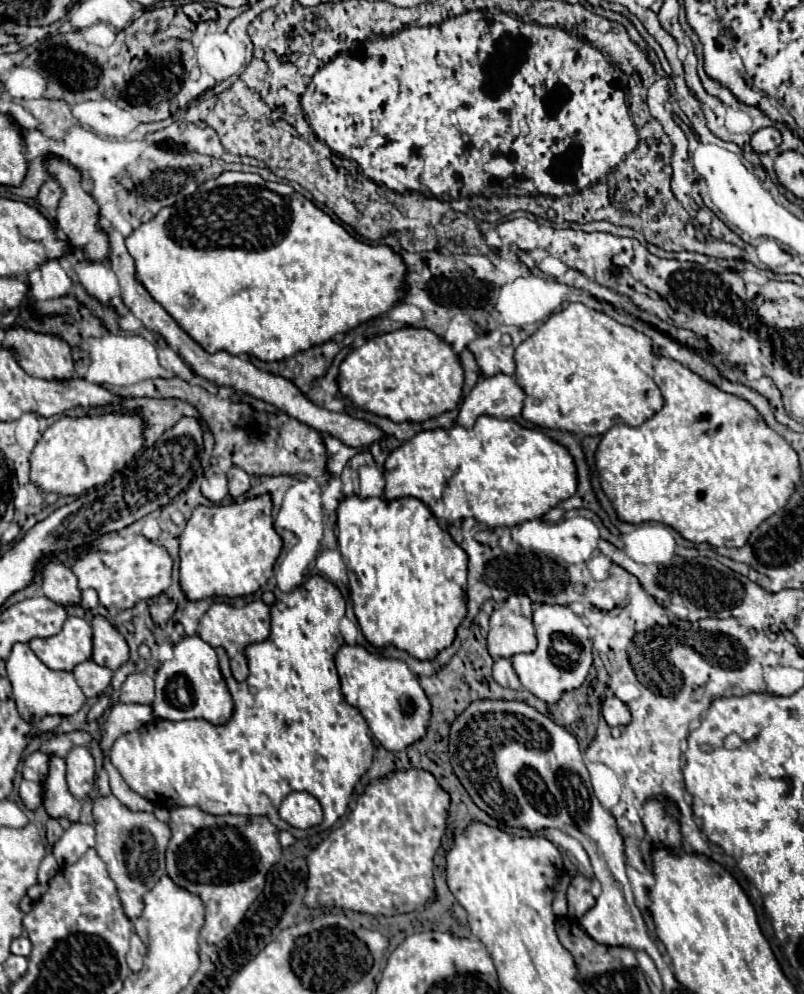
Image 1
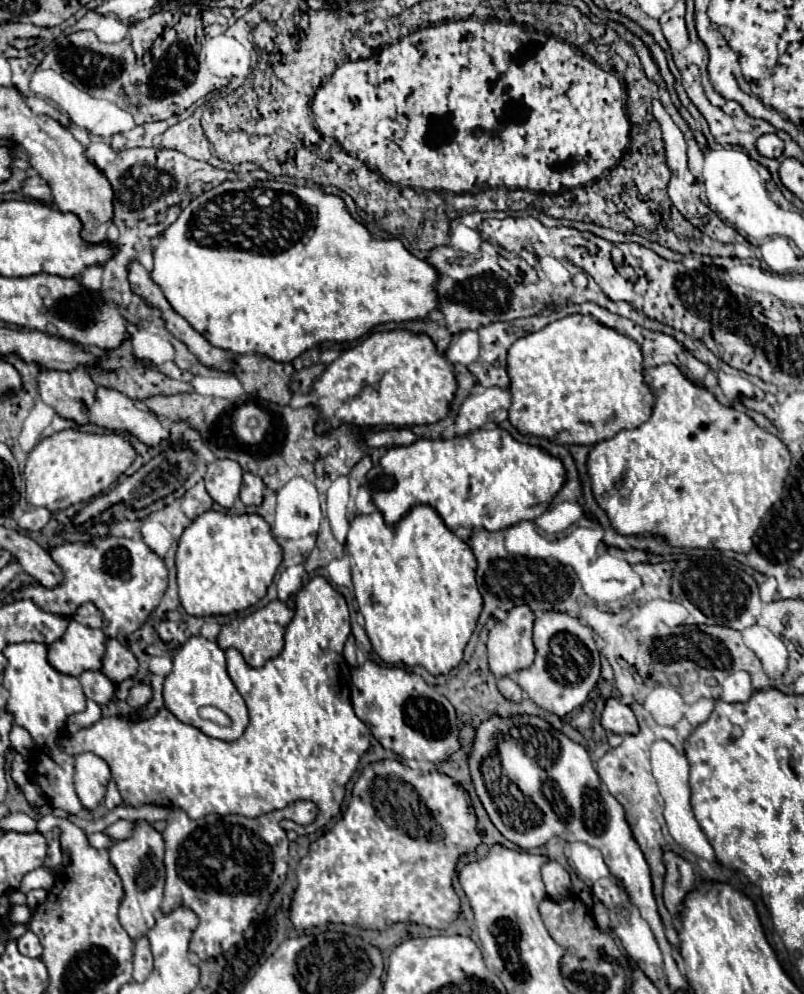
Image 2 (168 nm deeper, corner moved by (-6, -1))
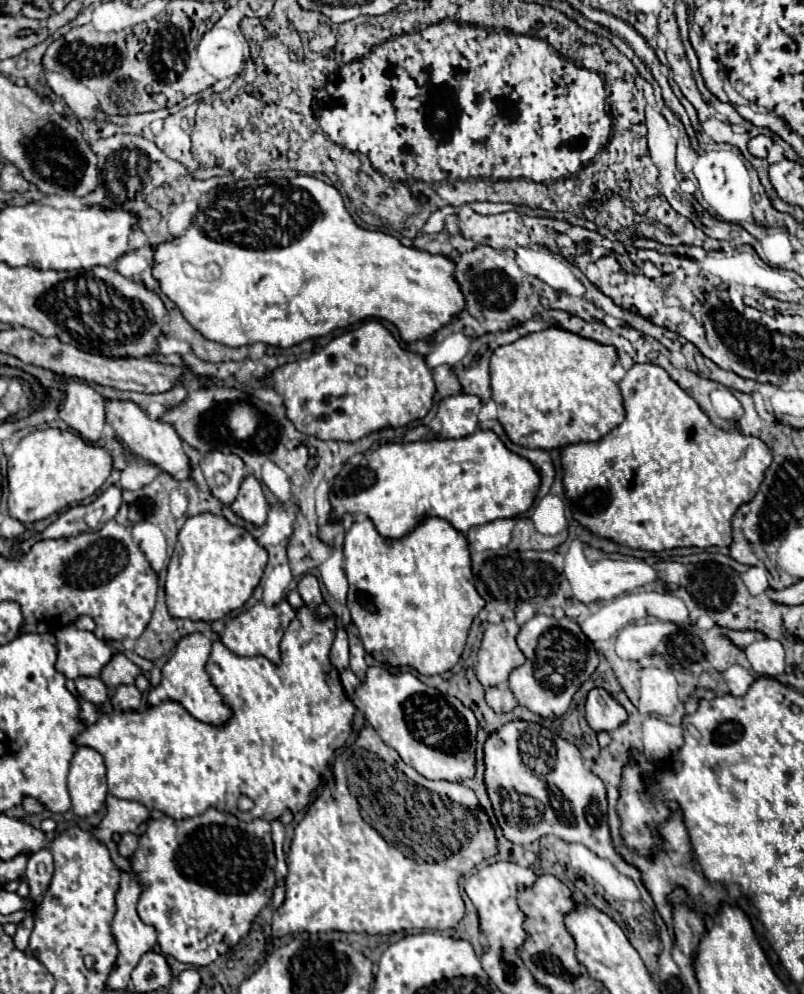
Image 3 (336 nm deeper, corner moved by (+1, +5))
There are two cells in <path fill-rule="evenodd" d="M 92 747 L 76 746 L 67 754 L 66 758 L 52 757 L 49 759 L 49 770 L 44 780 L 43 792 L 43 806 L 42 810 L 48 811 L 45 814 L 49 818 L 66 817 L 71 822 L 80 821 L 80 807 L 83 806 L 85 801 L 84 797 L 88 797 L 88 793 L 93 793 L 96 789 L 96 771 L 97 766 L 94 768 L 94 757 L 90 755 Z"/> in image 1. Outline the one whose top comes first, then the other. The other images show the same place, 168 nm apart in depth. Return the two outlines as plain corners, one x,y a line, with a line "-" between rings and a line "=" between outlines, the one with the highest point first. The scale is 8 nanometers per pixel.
76,746
70,749
65,758
68,790
82,803
92,788
93,793
96,789
97,766
94,768
94,757
90,755
92,750
92,747
=
52,757
49,759
49,770
46,776
46,780
44,780
44,792
43,792
43,806
42,810
48,811
48,814
45,814
46,817
49,818
60,818
66,817
71,822
80,821
80,807
83,806
81,801
78,801
72,793
68,790
68,785
66,782
66,764
65,758
57,758

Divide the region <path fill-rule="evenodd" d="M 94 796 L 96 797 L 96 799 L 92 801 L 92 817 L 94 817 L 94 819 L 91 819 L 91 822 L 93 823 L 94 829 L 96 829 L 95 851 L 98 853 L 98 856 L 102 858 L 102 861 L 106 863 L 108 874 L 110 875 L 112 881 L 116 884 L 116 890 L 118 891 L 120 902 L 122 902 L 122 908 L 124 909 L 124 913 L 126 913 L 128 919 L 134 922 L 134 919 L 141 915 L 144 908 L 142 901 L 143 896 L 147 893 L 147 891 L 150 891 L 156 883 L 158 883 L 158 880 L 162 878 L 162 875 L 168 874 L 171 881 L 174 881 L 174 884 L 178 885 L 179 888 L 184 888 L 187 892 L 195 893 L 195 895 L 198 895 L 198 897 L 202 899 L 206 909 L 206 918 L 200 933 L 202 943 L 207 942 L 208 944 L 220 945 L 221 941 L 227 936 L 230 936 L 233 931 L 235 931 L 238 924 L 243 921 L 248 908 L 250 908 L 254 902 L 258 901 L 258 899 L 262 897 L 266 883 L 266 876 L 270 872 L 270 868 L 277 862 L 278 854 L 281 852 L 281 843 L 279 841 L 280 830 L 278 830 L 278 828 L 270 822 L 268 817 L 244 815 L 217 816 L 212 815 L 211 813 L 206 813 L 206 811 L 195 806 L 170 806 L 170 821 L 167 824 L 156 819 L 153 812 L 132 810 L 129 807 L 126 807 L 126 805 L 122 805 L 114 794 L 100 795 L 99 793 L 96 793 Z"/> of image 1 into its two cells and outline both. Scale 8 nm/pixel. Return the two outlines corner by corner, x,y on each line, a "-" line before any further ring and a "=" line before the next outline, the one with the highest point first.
114,794
94,795
92,817
96,829
95,851
106,863
108,874
116,884
122,908
128,919
134,922
143,911
143,896
167,874
165,854
172,832
167,823
162,823
153,812
132,810
122,805
=
195,806
169,808
168,826
172,838
166,848
166,871
171,881
179,888
198,895
206,909
206,918
201,929
202,943
220,945
221,941
235,931
245,918
248,908
262,897
266,876
278,860
281,852
278,828
268,817
244,815
212,815

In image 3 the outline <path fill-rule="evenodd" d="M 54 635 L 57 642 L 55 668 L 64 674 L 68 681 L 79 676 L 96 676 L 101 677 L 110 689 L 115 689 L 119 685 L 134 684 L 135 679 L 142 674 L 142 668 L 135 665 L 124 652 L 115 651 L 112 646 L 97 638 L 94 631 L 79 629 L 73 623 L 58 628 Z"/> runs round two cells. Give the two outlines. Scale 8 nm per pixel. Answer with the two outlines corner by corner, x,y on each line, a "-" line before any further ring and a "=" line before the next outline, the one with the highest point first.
73,624
54,632
57,642
55,668
68,681
79,676
100,677
100,672
113,656
114,649
97,638
94,631
79,629
=
114,651
109,662
101,669
100,677
110,689
119,685
134,684
142,674
142,668
135,665
124,652

